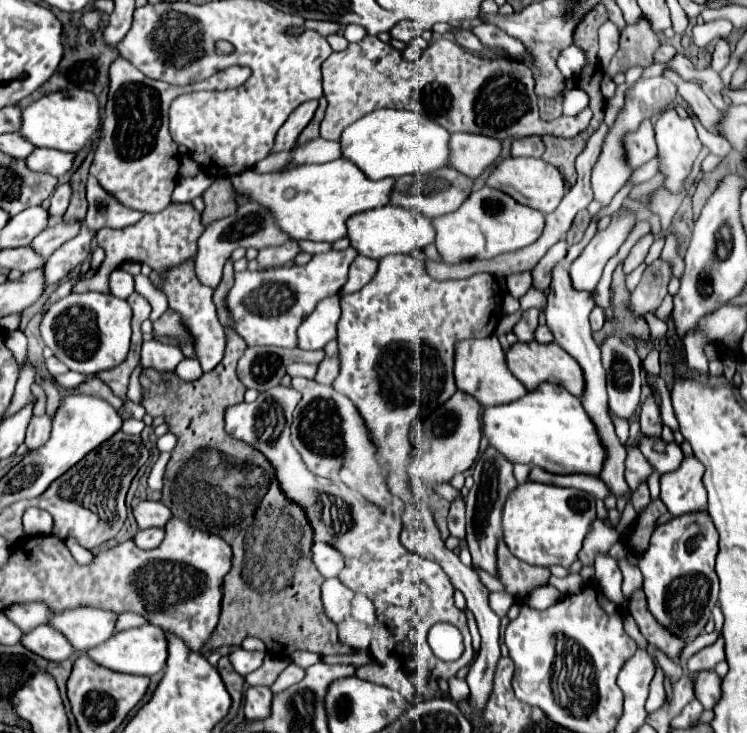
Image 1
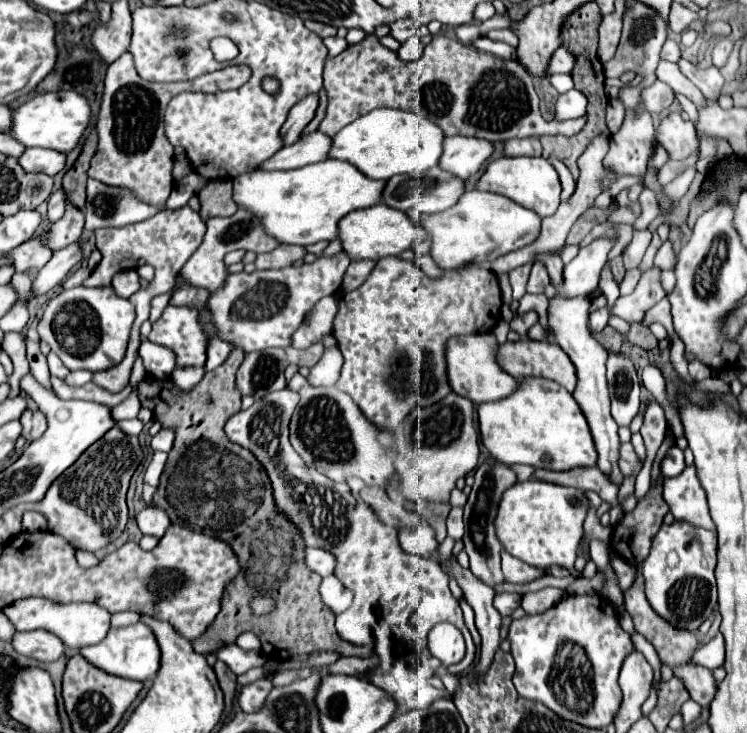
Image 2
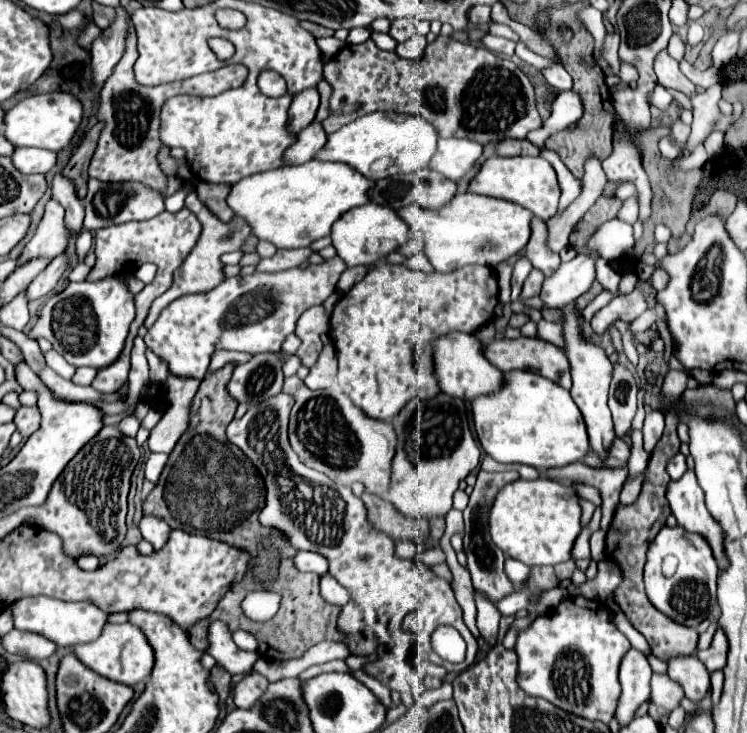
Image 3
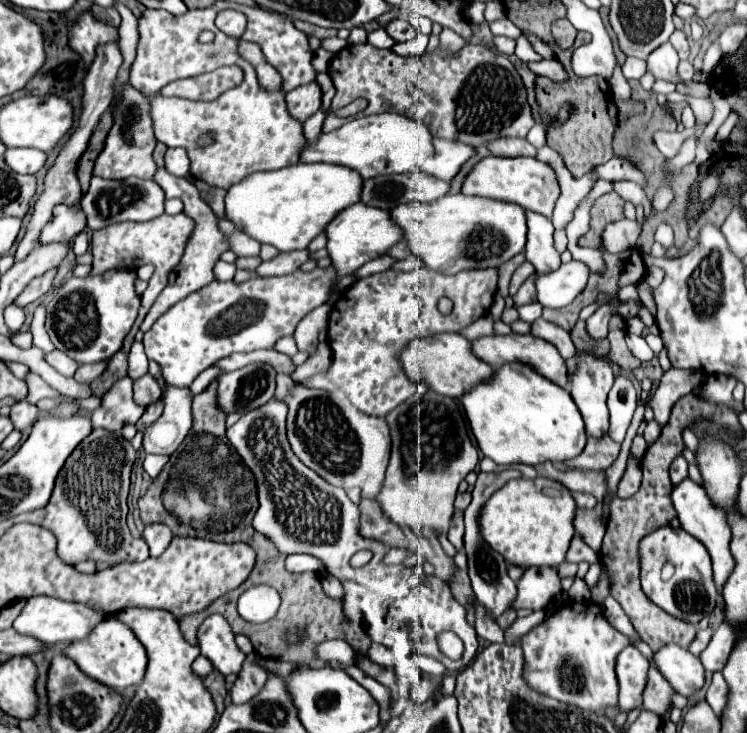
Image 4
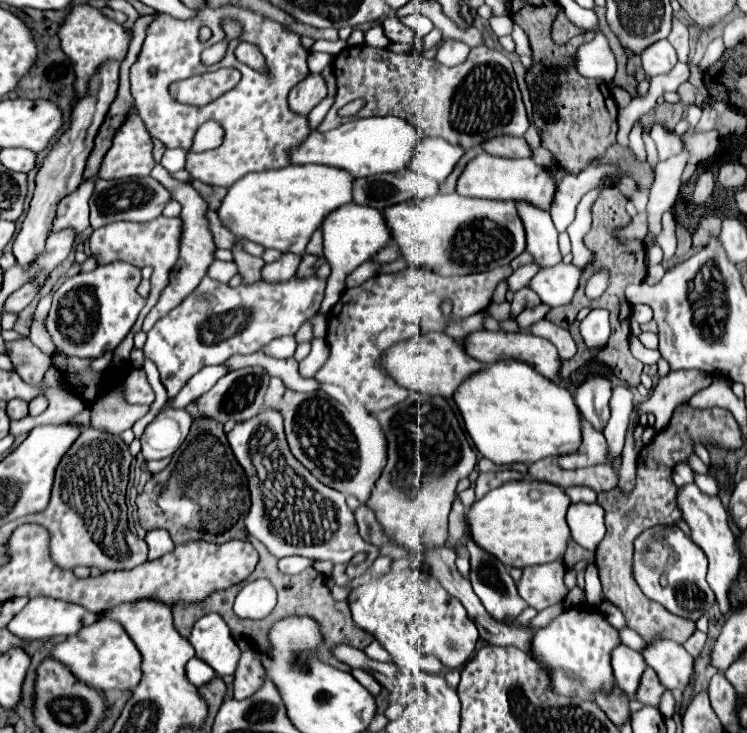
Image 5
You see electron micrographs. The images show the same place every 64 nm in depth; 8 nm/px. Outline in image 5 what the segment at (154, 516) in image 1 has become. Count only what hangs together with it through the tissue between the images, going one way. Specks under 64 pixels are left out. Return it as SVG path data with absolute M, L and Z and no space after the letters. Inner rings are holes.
M158 528L158 530L150 530L146 534L146 544L150 548L150 554L148 554L148 560L156 560L160 556L164 556L166 552L170 552L174 548L174 542L168 534L168 530L164 528Z

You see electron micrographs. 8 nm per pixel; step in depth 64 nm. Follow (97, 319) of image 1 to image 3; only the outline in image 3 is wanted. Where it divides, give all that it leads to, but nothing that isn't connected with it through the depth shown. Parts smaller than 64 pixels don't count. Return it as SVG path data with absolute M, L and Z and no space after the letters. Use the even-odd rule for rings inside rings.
M118 276L100 282L72 282L64 292L46 300L36 326L30 330L30 338L46 338L74 368L90 366L100 370L118 360L132 320L134 300Z

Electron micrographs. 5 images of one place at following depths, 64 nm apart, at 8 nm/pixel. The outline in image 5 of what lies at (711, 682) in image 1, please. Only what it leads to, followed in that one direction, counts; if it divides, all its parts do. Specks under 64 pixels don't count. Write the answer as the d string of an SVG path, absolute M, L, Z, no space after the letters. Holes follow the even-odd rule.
M656 640L642 652L646 664L658 672L660 682L668 690L686 690L696 676L696 660L672 640Z

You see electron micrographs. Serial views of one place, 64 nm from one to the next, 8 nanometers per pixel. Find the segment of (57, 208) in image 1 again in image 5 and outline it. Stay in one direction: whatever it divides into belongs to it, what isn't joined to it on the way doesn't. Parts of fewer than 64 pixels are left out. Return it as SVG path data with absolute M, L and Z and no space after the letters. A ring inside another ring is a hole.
M86 180L80 184L80 188L76 192L66 196L58 204L58 212L56 212L50 234L58 232L62 228L74 228L74 232L80 234L82 230L86 230L90 226L88 224L88 200L92 196L92 190L94 190L94 180Z

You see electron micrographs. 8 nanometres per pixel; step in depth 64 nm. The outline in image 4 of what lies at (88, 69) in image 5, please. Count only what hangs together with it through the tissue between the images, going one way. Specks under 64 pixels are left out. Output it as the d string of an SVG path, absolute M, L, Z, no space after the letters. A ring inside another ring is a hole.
M86 12L76 20L68 38L70 38L70 48L82 56L86 66L90 66L94 60L96 46L118 40L118 32L116 28L94 20L92 14Z

